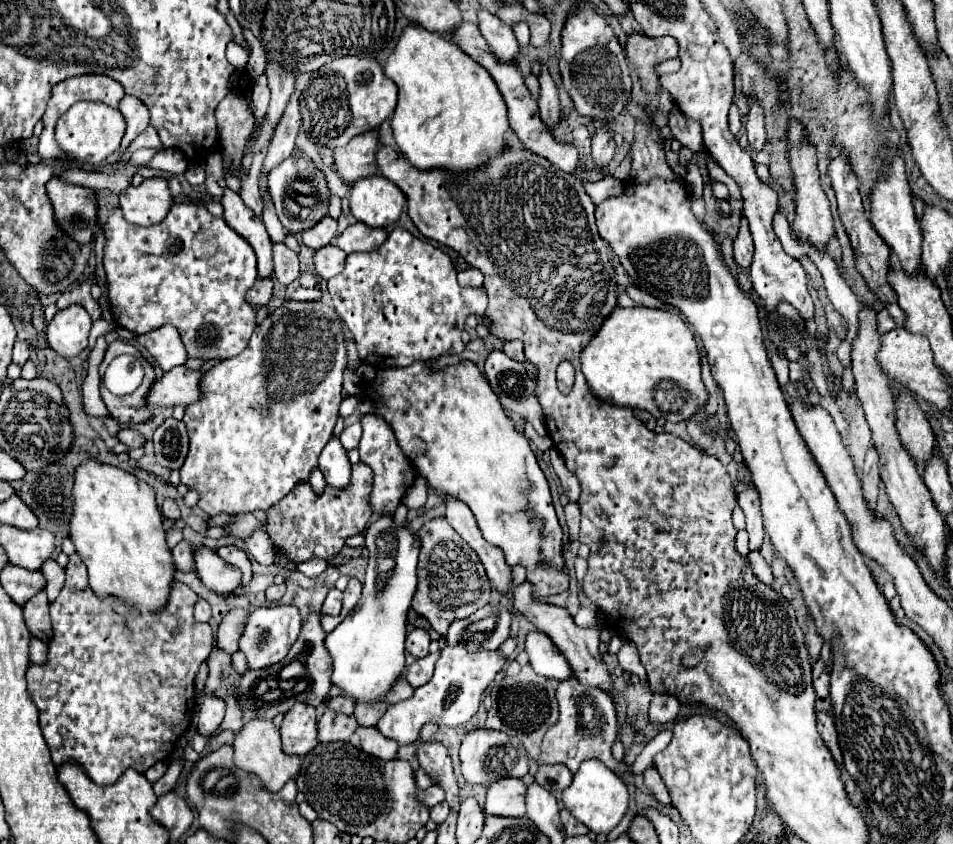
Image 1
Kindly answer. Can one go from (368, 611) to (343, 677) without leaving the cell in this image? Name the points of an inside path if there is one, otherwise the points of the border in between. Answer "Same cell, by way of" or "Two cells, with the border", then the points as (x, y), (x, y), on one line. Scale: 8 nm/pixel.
Same cell, by way of (349, 659)

